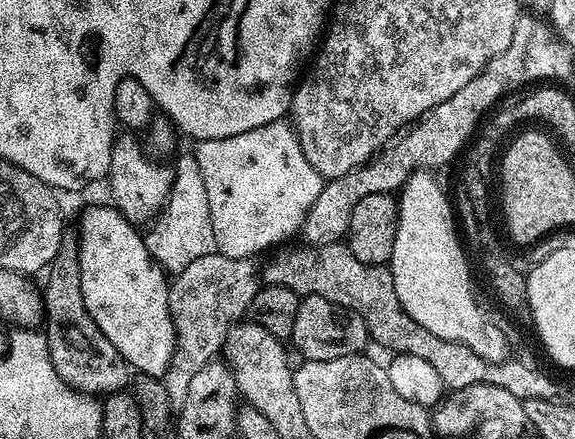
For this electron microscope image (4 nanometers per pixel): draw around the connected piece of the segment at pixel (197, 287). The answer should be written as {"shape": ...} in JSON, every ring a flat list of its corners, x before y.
{"shape":[[215,252,194,259,194,263,171,278,168,302,176,332,176,346,162,382,173,410,178,411,182,407,196,372,223,350,228,332,251,310,254,295,262,288,262,273,258,265,256,269,256,263,250,257,230,259]]}

